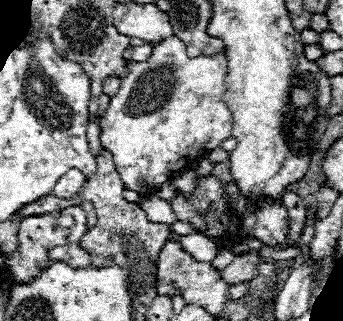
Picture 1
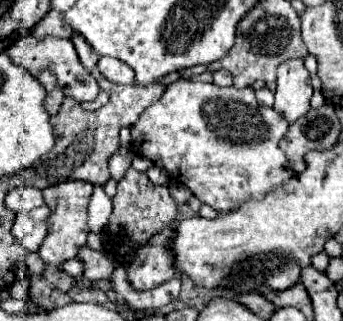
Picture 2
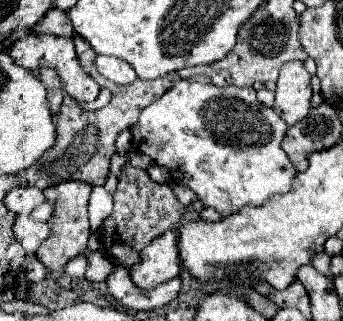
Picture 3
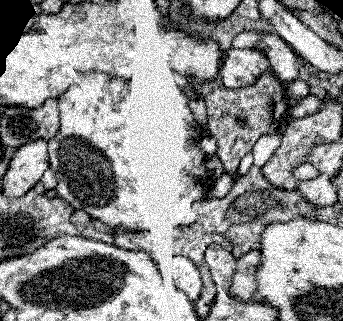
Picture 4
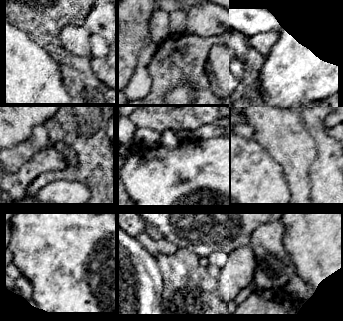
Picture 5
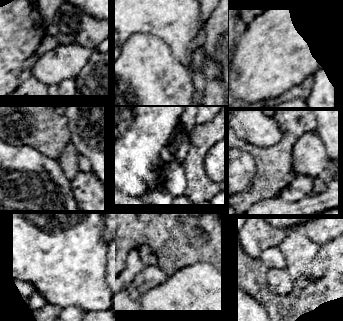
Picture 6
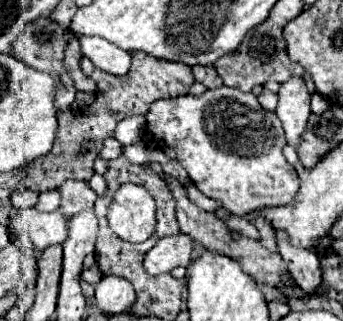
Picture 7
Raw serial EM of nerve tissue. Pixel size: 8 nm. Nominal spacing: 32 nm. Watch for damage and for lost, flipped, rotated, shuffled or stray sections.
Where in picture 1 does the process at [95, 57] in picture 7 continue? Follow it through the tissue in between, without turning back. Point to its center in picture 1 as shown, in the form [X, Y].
[68, 185]

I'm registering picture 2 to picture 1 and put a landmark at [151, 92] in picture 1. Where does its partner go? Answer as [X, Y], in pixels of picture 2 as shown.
[230, 119]

